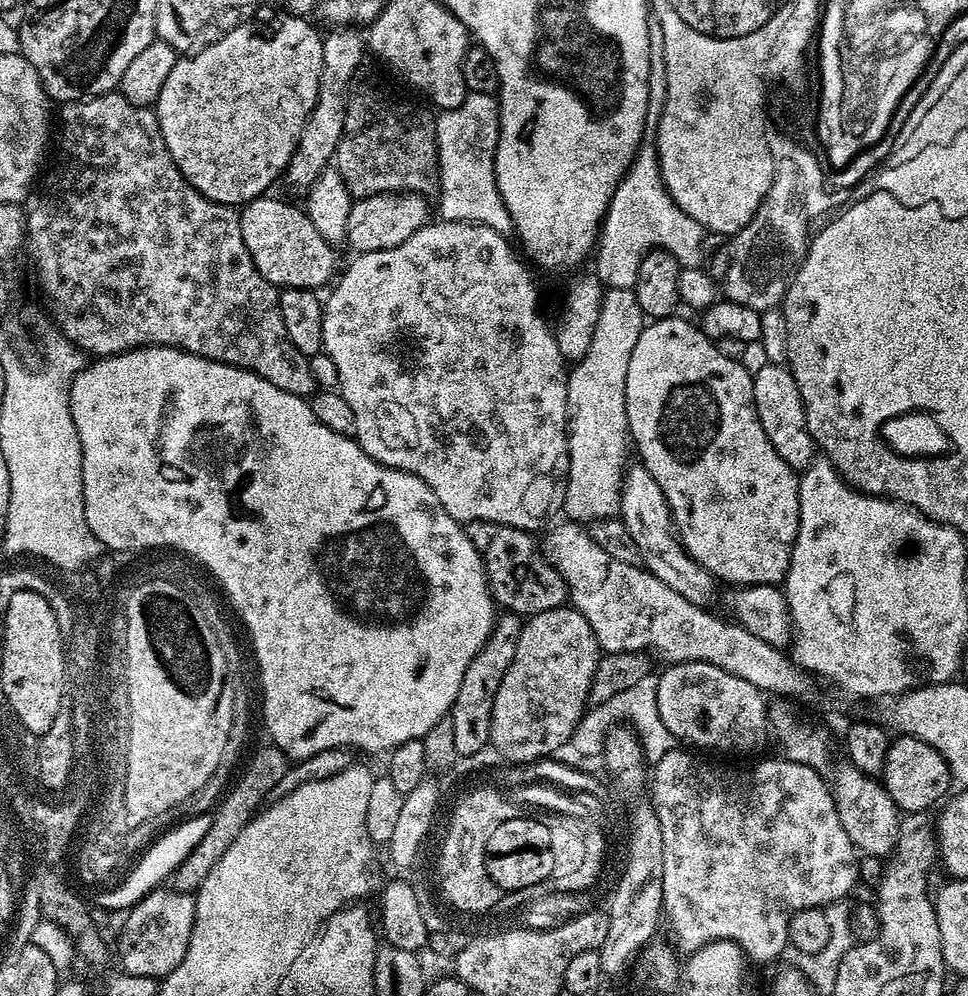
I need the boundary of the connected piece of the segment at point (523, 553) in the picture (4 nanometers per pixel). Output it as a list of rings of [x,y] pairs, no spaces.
[[[489,520],[467,521],[466,531],[484,563],[492,599],[504,612],[514,612],[521,618],[527,618],[546,610],[565,607],[568,600],[566,582],[544,556],[541,545],[532,537],[535,535],[531,531]]]

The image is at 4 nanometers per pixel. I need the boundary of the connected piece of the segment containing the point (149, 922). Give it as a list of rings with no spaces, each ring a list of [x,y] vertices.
[[[160,886],[142,897],[127,909],[124,924],[115,937],[114,952],[120,955],[119,967],[125,972],[146,978],[168,976],[186,958],[186,946],[190,946],[190,934],[194,930],[195,895],[167,890]]]

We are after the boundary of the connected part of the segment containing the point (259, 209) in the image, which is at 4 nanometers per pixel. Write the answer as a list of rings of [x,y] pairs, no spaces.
[[[265,194],[249,200],[239,209],[239,214],[242,242],[246,242],[254,266],[262,278],[275,284],[277,289],[320,290],[324,283],[327,285],[337,275],[337,249],[328,244],[318,230],[314,230],[314,222],[310,222],[303,207],[295,208],[284,200],[275,200],[272,194]]]

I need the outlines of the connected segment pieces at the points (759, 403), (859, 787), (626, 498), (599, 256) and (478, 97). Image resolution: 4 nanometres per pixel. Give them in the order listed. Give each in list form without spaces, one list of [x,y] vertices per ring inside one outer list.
[[[769,362],[763,365],[758,370],[755,369],[752,377],[756,413],[779,457],[792,469],[801,472],[815,459],[816,447],[809,427],[806,426],[805,406],[798,391],[798,384],[785,365]]]
[[[844,762],[835,769],[832,793],[835,808],[841,819],[842,828],[846,830],[853,845],[863,855],[886,858],[896,847],[897,834],[900,829],[900,811],[889,797],[881,783],[867,777],[850,762]]]
[[[632,463],[627,465],[624,474],[618,519],[625,524],[635,545],[642,552],[643,567],[652,572],[654,578],[666,582],[666,586],[670,586],[674,594],[682,594],[686,602],[694,602],[694,606],[699,608],[711,605],[718,587],[716,577],[703,568],[680,543],[672,522],[672,513],[668,511],[666,494],[662,494],[662,486],[654,482],[650,470],[646,470],[643,464]]]
[[[641,143],[608,203],[594,249],[594,275],[608,288],[635,289],[642,258],[656,248],[674,254],[681,268],[699,268],[705,259],[704,236],[706,229],[683,212],[666,190],[656,160],[655,143]]]
[[[469,92],[456,108],[435,117],[436,145],[440,163],[439,219],[466,220],[469,224],[490,226],[490,230],[512,232],[512,219],[498,194],[496,147],[500,137],[500,105],[496,96]]]

